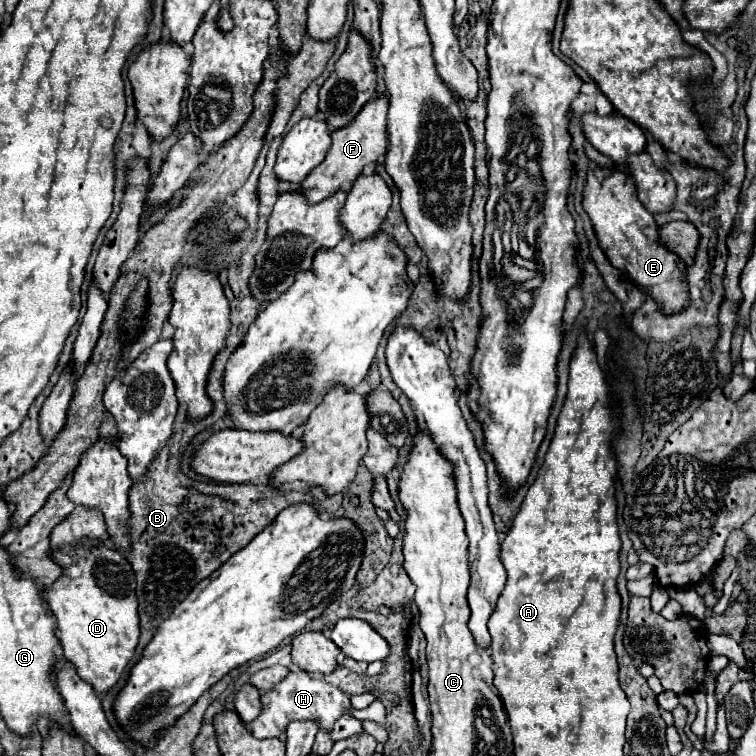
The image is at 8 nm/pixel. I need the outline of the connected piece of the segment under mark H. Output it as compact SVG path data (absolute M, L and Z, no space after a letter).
M290 672L284 680L280 680L280 684L276 684L276 688L270 688L268 692L262 694L262 712L256 720L252 720L250 724L246 724L246 728L256 736L256 738L278 738L282 732L286 732L288 722L294 720L314 720L320 724L322 730L332 730L334 722L338 720L338 716L342 716L344 712L350 712L350 716L356 716L358 720L366 720L364 710L356 710L350 706L350 696L346 696L344 692L338 692L336 686L324 682L322 678L310 678L306 672Z

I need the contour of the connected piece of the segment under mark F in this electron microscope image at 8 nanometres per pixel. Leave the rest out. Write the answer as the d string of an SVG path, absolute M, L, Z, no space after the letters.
M378 96L360 110L360 114L352 120L352 124L348 124L346 128L336 130L332 134L332 146L330 146L324 162L318 168L314 168L300 186L300 192L308 198L308 204L318 204L318 202L326 200L328 196L336 194L338 190L348 192L352 188L354 180L364 172L364 168L368 164L376 162L378 156L382 156L386 152L386 144L388 144L386 110L388 110L388 98Z

